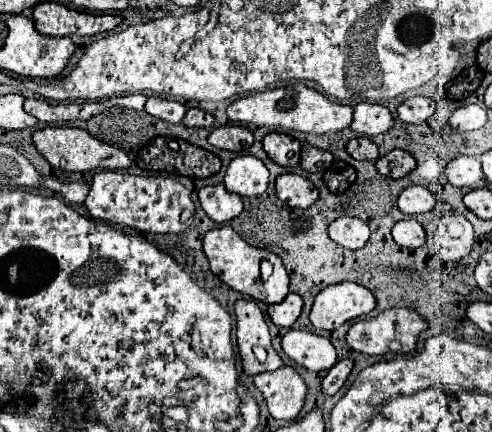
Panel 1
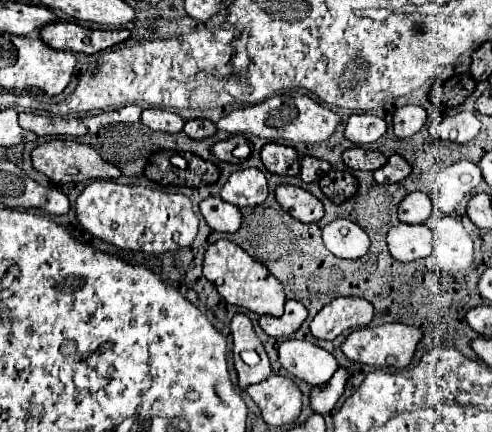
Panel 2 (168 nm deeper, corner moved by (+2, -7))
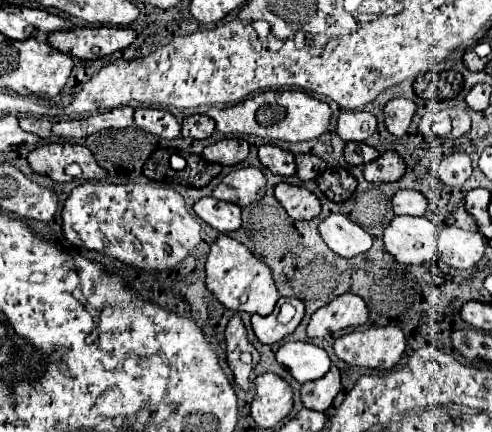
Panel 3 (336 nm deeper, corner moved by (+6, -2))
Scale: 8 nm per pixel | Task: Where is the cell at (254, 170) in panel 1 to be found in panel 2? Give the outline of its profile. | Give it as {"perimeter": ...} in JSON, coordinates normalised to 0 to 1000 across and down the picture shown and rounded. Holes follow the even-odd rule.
{"perimeter":[[[484,391],[463,410],[447,456],[480,479],[528,475],[545,456],[545,419],[528,391]]]}

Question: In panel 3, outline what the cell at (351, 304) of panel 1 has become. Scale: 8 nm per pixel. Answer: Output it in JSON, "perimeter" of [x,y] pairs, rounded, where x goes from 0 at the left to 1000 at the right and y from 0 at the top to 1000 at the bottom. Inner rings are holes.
{"perimeter":[[[695,681],[671,704],[654,708],[626,750],[630,782],[654,782],[671,769],[687,769],[711,755],[736,755],[748,741],[748,713],[724,681]]]}

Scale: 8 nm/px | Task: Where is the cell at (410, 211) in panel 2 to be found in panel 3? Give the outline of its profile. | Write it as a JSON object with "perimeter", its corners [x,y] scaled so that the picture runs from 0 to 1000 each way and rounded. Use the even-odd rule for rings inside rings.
{"perimeter":[[[809,440],[797,458],[797,486],[813,500],[862,500],[866,458],[858,444],[846,440]]]}

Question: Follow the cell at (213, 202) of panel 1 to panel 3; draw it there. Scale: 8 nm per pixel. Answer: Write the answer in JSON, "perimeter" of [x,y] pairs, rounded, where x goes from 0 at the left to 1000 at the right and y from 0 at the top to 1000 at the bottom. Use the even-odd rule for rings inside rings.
{"perimeter":[[[431,454],[402,463],[394,472],[394,491],[443,537],[476,537],[488,528],[488,477],[447,468]]]}

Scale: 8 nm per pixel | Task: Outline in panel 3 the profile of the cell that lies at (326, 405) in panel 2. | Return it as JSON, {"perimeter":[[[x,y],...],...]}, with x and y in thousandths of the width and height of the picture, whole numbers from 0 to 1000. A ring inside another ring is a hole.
{"perimeter":[[[675,847],[667,856],[663,870],[654,870],[650,880],[634,880],[626,889],[614,889],[610,917],[614,917],[614,935],[630,949],[642,954],[659,954],[675,926],[683,921],[683,912],[691,907],[691,861],[683,847]]]}

